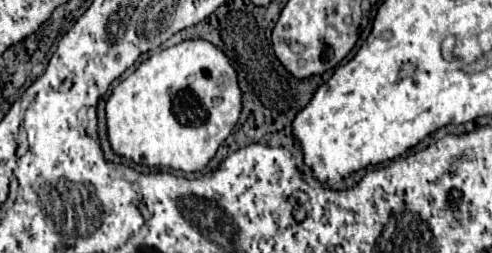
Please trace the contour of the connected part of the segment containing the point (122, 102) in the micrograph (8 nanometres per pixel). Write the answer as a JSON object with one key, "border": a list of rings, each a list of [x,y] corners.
{"border":[[[190,38],[146,58],[114,88],[106,104],[108,140],[116,154],[138,164],[198,172],[234,130],[240,112],[242,92],[230,58],[212,42]]]}

